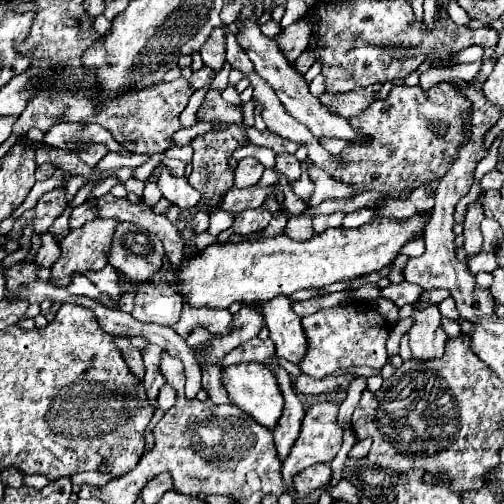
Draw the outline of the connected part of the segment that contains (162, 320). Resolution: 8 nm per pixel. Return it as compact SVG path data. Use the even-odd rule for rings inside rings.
M144 282L137 284L132 316L144 324L164 324L172 326L180 318L182 296L162 284Z

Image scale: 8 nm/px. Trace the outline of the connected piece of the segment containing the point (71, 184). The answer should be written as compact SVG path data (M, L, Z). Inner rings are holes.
M72 176L68 181L65 189L66 189L66 198L69 202L71 202L76 196L77 192L87 184L88 180L82 176Z

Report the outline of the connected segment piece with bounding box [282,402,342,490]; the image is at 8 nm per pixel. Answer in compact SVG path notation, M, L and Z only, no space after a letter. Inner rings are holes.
M324 402L324 404L316 404L312 406L304 420L302 420L302 432L300 432L300 438L296 440L296 446L292 448L288 460L284 462L282 466L282 478L288 486L288 490L292 490L294 486L294 474L298 474L300 470L308 468L308 466L314 466L316 462L332 462L336 452L340 450L342 446L342 428L336 424L336 414L338 414L338 406L334 402Z

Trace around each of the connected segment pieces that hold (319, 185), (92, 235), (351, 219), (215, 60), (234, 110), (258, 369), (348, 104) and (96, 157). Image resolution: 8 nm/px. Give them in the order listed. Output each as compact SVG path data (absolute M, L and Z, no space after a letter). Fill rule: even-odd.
M312 166L310 168L310 178L314 180L316 188L310 196L308 206L318 206L324 200L344 200L344 198L354 198L356 190L352 190L352 186L348 186L346 182L334 180L332 176L328 176L324 170Z
M94 218L80 228L72 228L70 234L60 240L62 256L52 266L52 280L56 286L66 286L72 272L84 274L86 270L100 270L108 264L108 242L112 242L112 230L120 220Z
M362 208L358 211L348 213L342 221L343 228L359 228L360 226L370 222L372 218L378 214L379 208Z
M218 27L213 30L209 39L200 49L200 55L205 66L212 66L220 72L226 61L226 36L224 29Z
M208 90L204 102L198 110L198 122L242 122L240 106L232 106L222 100L220 90Z
M250 362L250 364L236 364L236 366L222 368L222 382L224 382L224 388L228 390L228 398L232 404L236 404L242 412L252 416L264 428L274 430L274 426L280 420L282 410L284 410L284 398L282 398L280 386L278 386L272 370L268 370L268 366Z
M378 82L378 84L366 86L366 88L356 88L352 92L344 92L344 94L322 92L320 100L322 100L322 104L330 106L334 114L354 118L356 114L362 114L362 110L366 110L368 104L372 104L372 100L380 92L380 88L382 88L382 84Z
M82 144L78 150L79 158L90 167L94 167L108 152L109 149L103 144Z

